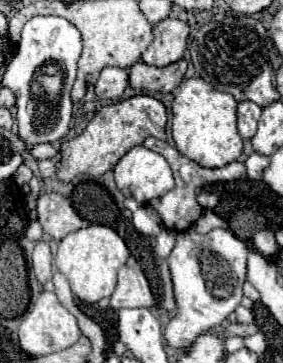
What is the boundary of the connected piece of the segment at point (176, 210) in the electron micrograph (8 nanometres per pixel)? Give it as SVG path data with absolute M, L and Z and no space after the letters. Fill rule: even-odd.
M147 138L147 140L143 142L143 146L145 146L145 148L149 148L149 150L153 150L153 152L157 152L157 154L161 154L161 156L169 162L169 166L171 166L171 170L173 170L175 188L173 188L173 190L169 190L167 194L163 194L163 196L155 198L153 202L149 202L149 204L151 204L151 208L159 214L159 218L163 220L163 224L165 224L169 230L177 230L177 232L187 230L187 228L191 228L191 226L195 224L195 220L203 214L203 208L201 208L201 206L199 206L199 202L195 200L195 188L197 188L197 186L211 184L211 182L247 180L245 164L243 164L243 162L239 162L239 160L235 160L235 162L231 162L231 164L223 166L223 168L203 168L203 166L195 164L193 160L185 158L183 154L179 154L173 146L169 146L169 144L167 144L167 142L163 142L163 140Z

